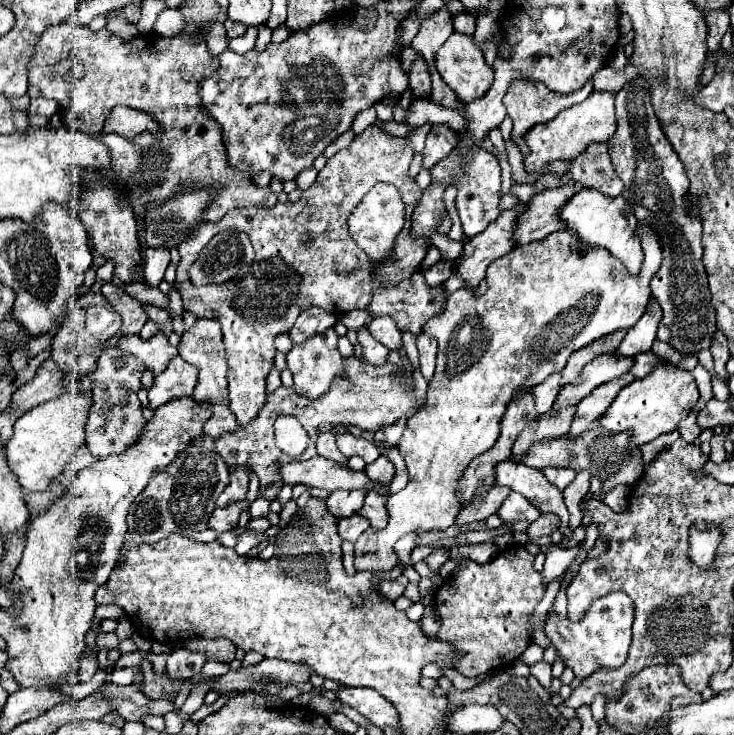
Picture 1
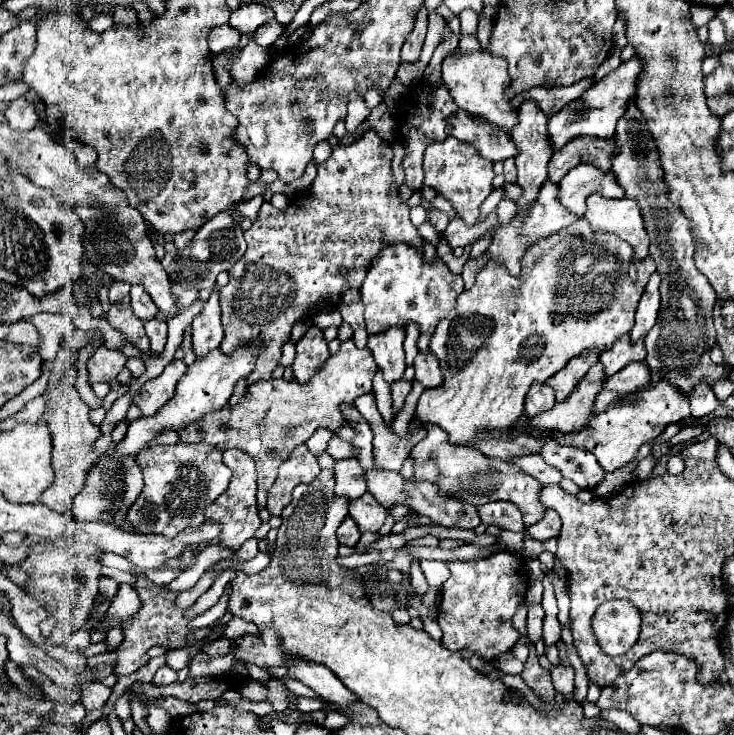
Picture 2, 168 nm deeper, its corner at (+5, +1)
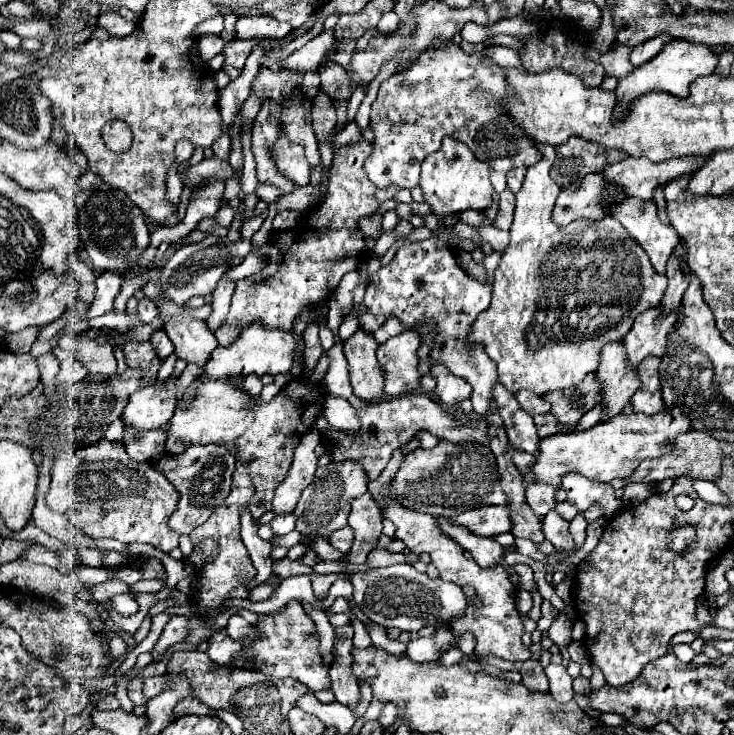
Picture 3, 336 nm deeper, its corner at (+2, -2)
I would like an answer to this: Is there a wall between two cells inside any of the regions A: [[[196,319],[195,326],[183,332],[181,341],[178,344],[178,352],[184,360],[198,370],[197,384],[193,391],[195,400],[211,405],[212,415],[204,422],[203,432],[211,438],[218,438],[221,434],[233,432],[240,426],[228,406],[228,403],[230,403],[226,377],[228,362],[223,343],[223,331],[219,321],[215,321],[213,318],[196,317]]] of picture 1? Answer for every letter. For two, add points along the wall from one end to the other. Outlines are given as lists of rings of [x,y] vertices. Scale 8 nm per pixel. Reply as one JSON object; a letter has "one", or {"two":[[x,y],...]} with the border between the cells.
{"A":"one"}

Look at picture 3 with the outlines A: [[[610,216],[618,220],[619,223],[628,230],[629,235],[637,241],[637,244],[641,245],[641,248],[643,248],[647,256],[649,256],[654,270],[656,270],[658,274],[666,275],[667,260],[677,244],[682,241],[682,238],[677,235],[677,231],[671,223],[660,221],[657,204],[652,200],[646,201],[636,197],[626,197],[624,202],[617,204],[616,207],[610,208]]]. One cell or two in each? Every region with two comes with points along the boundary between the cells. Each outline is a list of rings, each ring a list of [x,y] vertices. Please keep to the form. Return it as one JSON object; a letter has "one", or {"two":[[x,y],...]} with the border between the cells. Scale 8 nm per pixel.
{"A":"one"}

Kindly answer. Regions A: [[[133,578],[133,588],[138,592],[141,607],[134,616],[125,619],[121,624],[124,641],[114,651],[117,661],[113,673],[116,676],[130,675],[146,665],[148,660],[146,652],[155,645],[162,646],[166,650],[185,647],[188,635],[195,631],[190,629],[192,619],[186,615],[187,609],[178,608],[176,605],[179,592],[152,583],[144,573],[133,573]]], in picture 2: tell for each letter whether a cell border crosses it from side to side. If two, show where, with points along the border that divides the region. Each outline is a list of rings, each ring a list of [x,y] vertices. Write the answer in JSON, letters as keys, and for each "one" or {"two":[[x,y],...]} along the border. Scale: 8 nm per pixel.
{"A":"one"}

